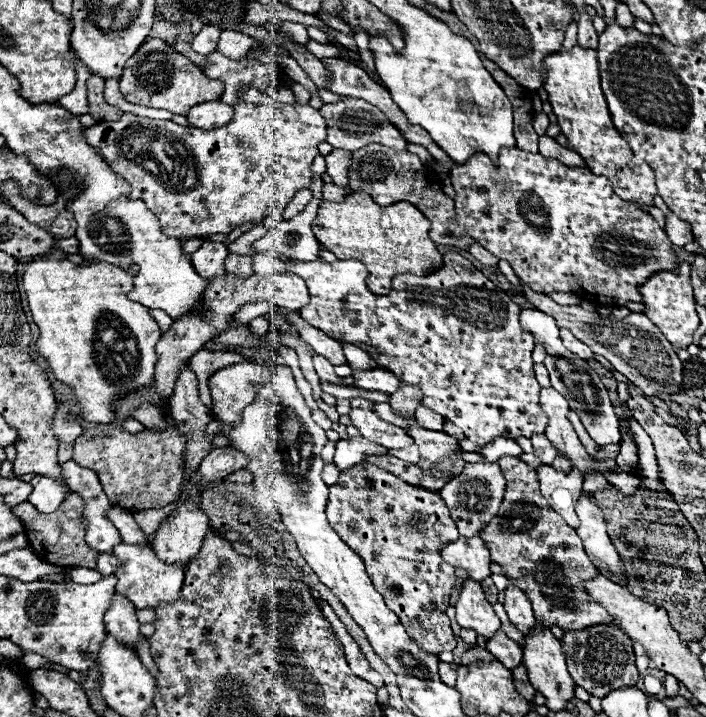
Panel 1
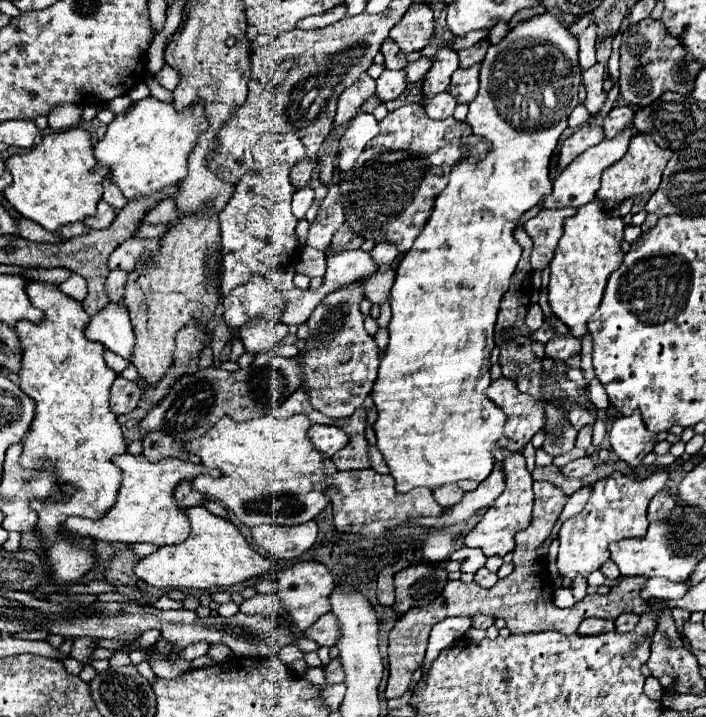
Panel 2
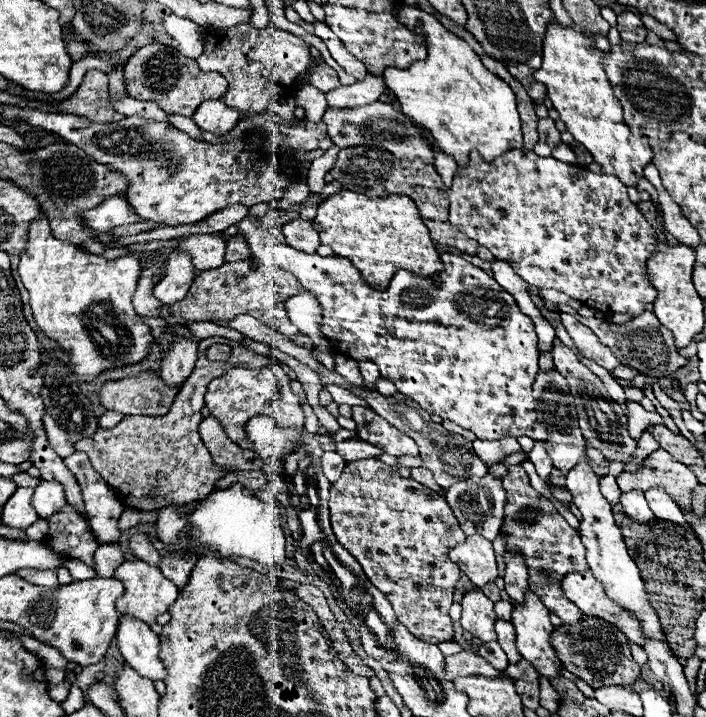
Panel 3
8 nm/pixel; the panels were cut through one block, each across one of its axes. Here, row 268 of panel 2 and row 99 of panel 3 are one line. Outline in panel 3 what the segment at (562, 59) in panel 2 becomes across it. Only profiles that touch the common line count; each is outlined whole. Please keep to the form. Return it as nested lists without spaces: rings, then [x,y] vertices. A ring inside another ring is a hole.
[[[414,6],[394,8],[392,14],[412,32],[428,42],[428,58],[416,60],[410,68],[388,66],[384,80],[398,98],[402,112],[432,132],[436,146],[456,158],[458,166],[468,164],[468,152],[478,150],[486,162],[492,162],[510,148],[522,146],[522,124],[516,112],[516,96],[510,86],[486,70],[476,52],[456,34],[448,32],[432,14]]]

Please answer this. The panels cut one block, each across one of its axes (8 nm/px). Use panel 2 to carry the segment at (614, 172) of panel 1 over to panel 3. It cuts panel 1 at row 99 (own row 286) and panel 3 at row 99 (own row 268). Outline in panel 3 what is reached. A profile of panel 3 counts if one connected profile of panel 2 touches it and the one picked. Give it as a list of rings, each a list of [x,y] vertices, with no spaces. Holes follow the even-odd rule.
[[[552,22],[544,40],[542,68],[534,72],[534,78],[546,84],[552,106],[558,110],[566,130],[592,154],[604,174],[616,174],[626,186],[636,186],[638,180],[644,178],[644,168],[652,162],[648,138],[634,136],[622,122],[622,108],[618,106],[604,72],[602,52],[590,38]]]

